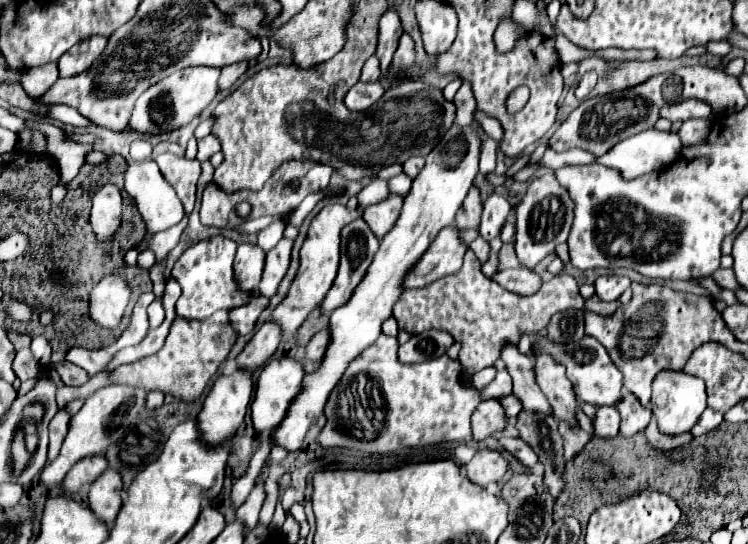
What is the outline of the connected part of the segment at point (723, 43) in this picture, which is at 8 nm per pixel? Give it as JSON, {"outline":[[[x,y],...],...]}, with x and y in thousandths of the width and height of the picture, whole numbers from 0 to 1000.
{"outline":[[[971,74],[951,75],[945,81],[945,92],[953,101],[971,103],[977,92],[977,83]]]}

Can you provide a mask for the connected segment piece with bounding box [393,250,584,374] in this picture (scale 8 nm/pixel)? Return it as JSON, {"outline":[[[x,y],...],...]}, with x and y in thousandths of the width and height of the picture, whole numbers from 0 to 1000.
{"outline":[[[627,460],[622,467],[622,482],[616,489],[614,500],[600,504],[574,526],[566,529],[552,529],[552,533],[541,533],[539,544],[533,548],[533,555],[525,566],[525,581],[533,592],[533,603],[552,610],[552,614],[563,614],[571,603],[584,603],[584,607],[595,607],[600,610],[614,632],[614,669],[619,669],[619,684],[632,688],[643,676],[659,673],[662,662],[667,658],[670,636],[672,629],[694,629],[694,614],[705,610],[705,616],[719,616],[729,605],[734,594],[737,581],[745,574],[755,574],[763,566],[781,566],[781,550],[774,539],[774,524],[766,507],[761,504],[745,504],[739,507],[734,518],[726,518],[726,526],[721,535],[709,544],[698,544],[689,537],[678,537],[675,529],[667,529],[667,522],[662,522],[662,515],[656,515],[654,507],[648,507],[643,500],[643,482],[638,478],[635,463]]]}

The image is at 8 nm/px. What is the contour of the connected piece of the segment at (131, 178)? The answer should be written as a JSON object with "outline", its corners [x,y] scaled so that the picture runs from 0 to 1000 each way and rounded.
{"outline":[[[205,294],[180,298],[170,309],[170,316],[167,316],[167,349],[180,364],[183,382],[186,382],[199,426],[223,423],[223,419],[234,415],[247,393],[245,375],[239,375],[239,364],[234,360],[234,346],[229,346],[229,338],[223,338],[223,331],[218,331],[218,320],[213,316],[213,309]]]}

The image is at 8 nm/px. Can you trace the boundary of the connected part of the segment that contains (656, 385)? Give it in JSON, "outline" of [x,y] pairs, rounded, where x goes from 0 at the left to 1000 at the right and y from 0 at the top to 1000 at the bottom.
{"outline":[[[902,680],[881,684],[881,691],[876,691],[876,699],[873,699],[870,743],[873,743],[873,765],[878,768],[884,794],[889,794],[889,798],[921,794],[929,783],[937,757],[945,750],[943,706],[940,706],[940,699],[924,691],[913,680],[910,684],[902,684]]]}

